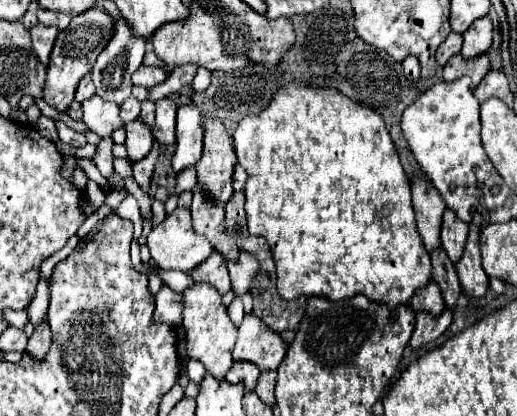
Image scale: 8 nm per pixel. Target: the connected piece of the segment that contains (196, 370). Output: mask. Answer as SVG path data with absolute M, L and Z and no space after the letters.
M190 359L190 363L188 363L188 377L190 377L190 381L202 381L202 377L204 377L204 373L206 373L206 369L204 369L204 365L202 365L202 361L198 361L198 359Z

